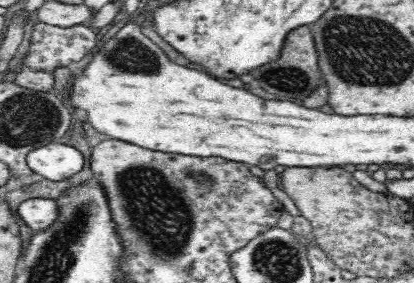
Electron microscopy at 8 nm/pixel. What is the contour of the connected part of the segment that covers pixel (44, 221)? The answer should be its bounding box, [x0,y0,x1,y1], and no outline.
[17,199,59,231]

